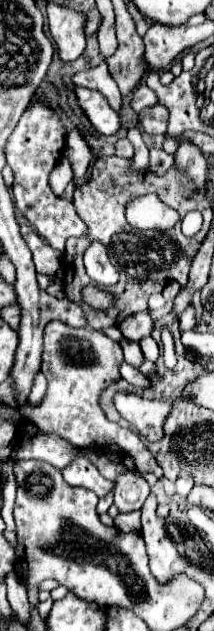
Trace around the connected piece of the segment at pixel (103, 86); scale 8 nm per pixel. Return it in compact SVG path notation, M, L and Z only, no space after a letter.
M101 63L99 67L87 69L87 71L73 73L73 75L71 75L71 81L73 81L73 85L79 85L79 87L97 89L99 93L103 93L103 97L107 97L109 105L111 105L117 113L121 111L121 107L123 107L121 93L119 93L119 89L117 89L117 85L113 83L113 79L109 77L109 71L107 71L107 65L105 65L105 63Z

